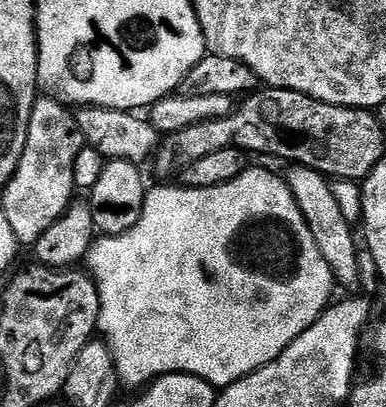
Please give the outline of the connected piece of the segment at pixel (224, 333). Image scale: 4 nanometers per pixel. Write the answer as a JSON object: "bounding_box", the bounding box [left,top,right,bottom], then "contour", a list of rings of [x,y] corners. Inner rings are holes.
{"bounding_box":[86,169,337,389],"contour":[[[248,169],[241,172],[233,181],[209,189],[193,189],[182,185],[176,185],[176,187],[167,187],[171,185],[159,186],[163,187],[155,187],[152,191],[150,188],[146,192],[143,200],[143,212],[137,221],[137,225],[133,225],[131,229],[120,235],[103,235],[96,238],[87,251],[86,270],[99,286],[98,334],[103,342],[109,345],[109,353],[113,353],[113,361],[117,365],[119,381],[124,388],[139,387],[135,389],[143,389],[146,388],[148,383],[152,383],[153,380],[159,379],[163,375],[174,374],[196,375],[216,389],[231,387],[238,379],[252,375],[257,369],[261,369],[272,363],[277,357],[281,357],[281,353],[286,347],[293,345],[293,341],[297,341],[297,337],[301,337],[301,333],[305,333],[305,329],[309,329],[309,325],[313,325],[313,321],[322,317],[324,311],[332,302],[331,290],[336,290],[337,287],[335,278],[329,269],[329,265],[325,265],[325,257],[321,257],[321,249],[317,249],[317,241],[313,241],[309,237],[303,243],[301,275],[295,275],[295,279],[291,279],[291,283],[267,283],[267,279],[263,279],[263,275],[250,275],[248,271],[243,271],[240,267],[235,267],[235,263],[231,263],[231,257],[235,261],[239,261],[241,265],[245,261],[245,259],[241,259],[241,243],[233,245],[231,251],[227,253],[227,243],[241,241],[239,237],[243,237],[243,231],[237,229],[253,229],[253,231],[257,231],[257,241],[277,241],[279,243],[279,241],[283,241],[283,219],[295,223],[303,215],[286,182],[280,176],[278,179],[273,172]],[[207,247],[213,249],[212,256],[207,255]]]}

